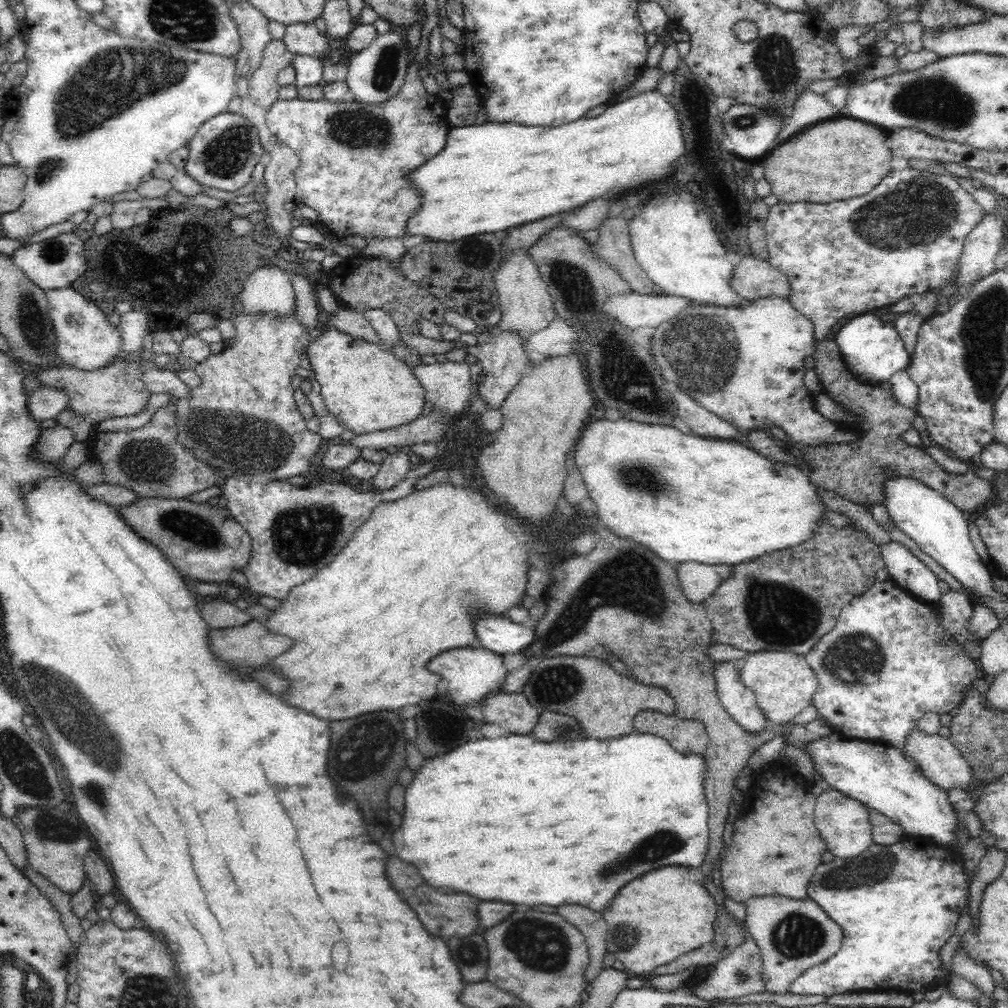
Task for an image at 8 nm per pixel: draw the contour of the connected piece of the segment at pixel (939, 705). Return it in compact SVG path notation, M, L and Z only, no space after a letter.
M892 580L878 581L871 590L844 606L834 629L820 637L805 654L818 680L818 688L809 704L816 708L819 718L826 719L843 738L902 750L906 738L926 712L938 716L951 714L978 678L977 661L947 637L934 605L920 602Z

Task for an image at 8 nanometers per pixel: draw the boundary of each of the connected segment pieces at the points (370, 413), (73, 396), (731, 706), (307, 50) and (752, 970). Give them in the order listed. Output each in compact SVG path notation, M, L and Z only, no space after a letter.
M330 327L307 342L306 358L332 416L356 434L397 427L418 418L424 389L404 361L380 343L354 338Z
M118 360L110 366L101 366L92 370L52 367L49 369L32 369L32 371L34 371L39 386L57 388L60 392L67 394L65 410L71 410L76 416L85 418L94 426L106 418L136 414L146 404L144 396L140 392L136 392L136 388L142 388L142 378L138 376L136 366L124 364L124 360Z
M722 660L715 663L716 693L720 704L746 732L758 732L766 718L757 698L740 678L741 660Z
M302 21L287 26L282 41L295 55L310 55L324 60L332 54L328 39L312 21Z
M746 931L744 943L741 943L728 958L719 960L716 966L713 966L712 974L704 977L697 982L692 989L696 998L705 1001L714 1001L718 999L742 998L748 994L762 993L766 989L761 979L761 960L759 947L755 945L751 935Z

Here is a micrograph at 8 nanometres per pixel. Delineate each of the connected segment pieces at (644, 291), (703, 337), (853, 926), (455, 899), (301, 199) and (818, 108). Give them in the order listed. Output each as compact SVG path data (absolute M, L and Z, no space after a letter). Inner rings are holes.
M623 215L607 216L597 231L599 239L592 251L612 265L634 293L644 296L658 294L659 290L634 258L628 236L629 220Z
M768 296L739 306L691 305L676 318L662 323L652 334L652 356L664 370L668 382L684 388L694 400L705 409L712 411L741 432L771 430L777 428L789 440L808 446L824 446L825 443L852 443L856 433L846 431L815 410L812 392L804 383L804 358L816 353L811 319L800 314L788 299Z
M906 832L896 845L872 844L857 856L837 858L825 864L820 862L808 883L807 899L813 900L841 928L843 941L830 958L796 978L790 984L789 992L826 998L836 994L864 992L924 993L933 985L933 978L941 975L938 960L940 949L955 933L958 917L965 915L971 907L968 898L975 897L975 889L968 887L970 884L967 884L966 874L963 874L963 867L959 864L952 846L936 846L934 839L921 839ZM878 870L888 870L888 874L882 874L884 882L876 876Z
M426 883L414 889L414 894L405 897L405 903L410 906L419 918L420 924L428 934L436 938L462 938L468 935L482 935L483 930L478 928L479 919L476 918L478 900L468 898L466 894L438 894L438 890L426 886Z
M414 66L408 67L406 74L406 82L403 83L400 93L386 103L380 105L368 105L366 103L354 103L350 99L346 99L340 103L328 102L325 99L316 101L304 101L300 98L292 98L292 100L274 100L272 106L267 110L257 113L257 117L261 120L272 135L278 137L278 142L287 145L296 152L297 157L300 157L300 166L296 169L294 176L296 177L296 192L295 202L298 204L306 204L306 206L316 208L320 212L320 220L326 226L328 234L333 234L336 238L345 238L350 234L359 234L366 237L402 237L408 218L412 218L412 214L416 214L416 210L420 208L419 193L407 182L406 174L412 172L416 167L419 167L423 162L429 161L440 148L444 148L448 132L450 132L449 124L447 123L447 106L442 102L438 95L426 94L424 86L422 86L422 78L418 78L419 68Z
M812 91L802 93L800 99L796 102L795 112L790 118L786 119L784 126L778 132L776 140L768 148L768 152L780 147L784 142L788 142L798 130L816 124L816 122L830 121L831 119L848 118L850 112L847 106L836 108L825 96L820 96Z

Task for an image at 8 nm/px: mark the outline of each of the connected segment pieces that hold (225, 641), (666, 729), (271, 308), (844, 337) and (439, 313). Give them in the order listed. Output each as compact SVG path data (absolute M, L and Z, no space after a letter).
M254 620L244 626L208 629L207 642L210 642L211 653L215 658L240 669L263 669L268 662L282 654L292 644L290 638L282 634L272 634L264 625Z
M644 710L633 720L633 730L640 734L654 734L670 743L680 754L706 756L708 737L704 727L695 720L666 715L660 711Z
M261 262L254 267L240 295L244 313L283 316L296 307L291 277L282 268Z
M872 313L848 319L848 322L838 330L834 342L847 369L856 379L870 387L888 381L895 372L906 369L910 362L910 356L895 326L890 321L882 321L879 316Z
M350 255L327 272L326 286L332 291L336 300L351 309L366 312L380 308L398 325L398 330L404 334L416 334L420 336L418 320L428 320L439 327L445 325L444 314L446 306L440 302L434 294L420 285L408 280L401 269L401 261L394 265L392 261L384 257L366 257L362 255Z

